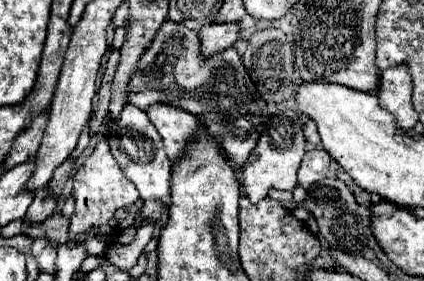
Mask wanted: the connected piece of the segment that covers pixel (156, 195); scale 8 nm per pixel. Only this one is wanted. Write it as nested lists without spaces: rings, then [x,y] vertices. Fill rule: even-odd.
[[[127,105],[123,109],[121,123],[117,125],[117,131],[111,137],[111,153],[115,155],[123,173],[137,185],[141,199],[161,199],[171,193],[169,179],[171,179],[173,163],[169,163],[163,139],[159,137],[155,125],[149,121],[145,111],[133,105]],[[119,127],[121,127],[121,133],[119,133]]]

